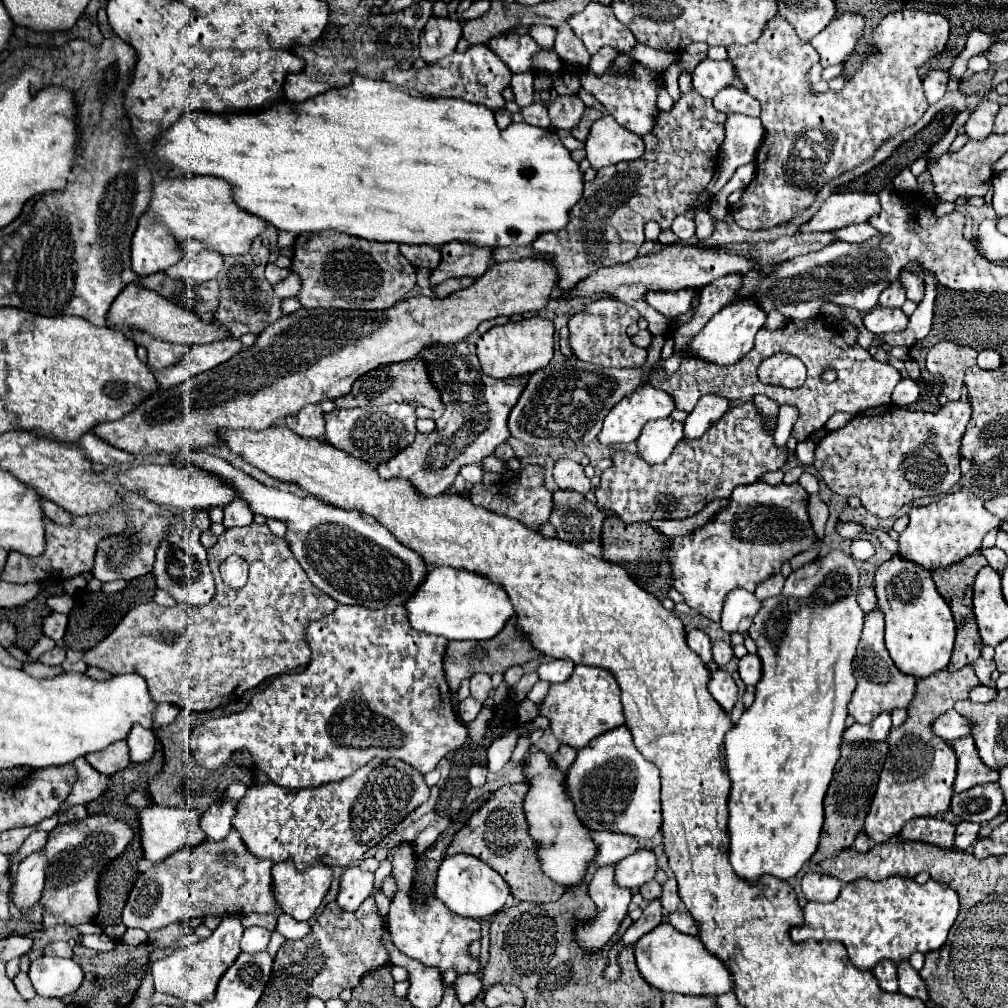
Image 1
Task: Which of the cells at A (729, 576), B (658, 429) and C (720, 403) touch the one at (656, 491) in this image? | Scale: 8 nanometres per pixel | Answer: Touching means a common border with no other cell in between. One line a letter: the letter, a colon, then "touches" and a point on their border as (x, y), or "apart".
A: touches (741, 485)
B: touches (663, 461)
C: touches (710, 426)

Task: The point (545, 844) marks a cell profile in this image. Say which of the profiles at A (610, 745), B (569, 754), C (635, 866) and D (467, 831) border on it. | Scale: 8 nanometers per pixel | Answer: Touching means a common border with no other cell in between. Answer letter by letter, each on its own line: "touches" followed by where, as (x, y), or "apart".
A: touches (573, 806)
B: touches (558, 766)
C: apart
D: touches (534, 844)

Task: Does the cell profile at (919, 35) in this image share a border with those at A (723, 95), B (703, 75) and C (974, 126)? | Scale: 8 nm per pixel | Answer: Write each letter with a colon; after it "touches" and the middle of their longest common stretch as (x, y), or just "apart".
A: touches (755, 98)
B: touches (732, 66)
C: apart

